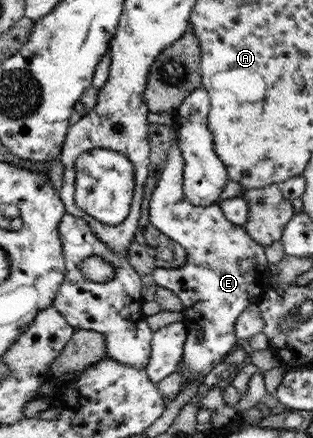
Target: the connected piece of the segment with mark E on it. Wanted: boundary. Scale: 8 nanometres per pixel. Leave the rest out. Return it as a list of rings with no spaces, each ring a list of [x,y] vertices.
[[[179,138],[171,144],[167,163],[159,176],[156,188],[149,200],[149,219],[154,228],[163,235],[174,239],[187,252],[186,262],[180,267],[170,270],[155,269],[153,279],[158,287],[171,290],[183,304],[183,324],[186,326],[186,341],[184,344],[183,360],[176,367],[174,373],[156,384],[164,400],[168,404],[174,400],[183,388],[190,385],[194,380],[204,377],[232,353],[232,348],[237,345],[236,322],[238,316],[243,314],[250,304],[258,304],[263,294],[272,288],[274,276],[270,271],[269,262],[265,255],[265,248],[251,239],[244,227],[228,220],[219,203],[199,207],[185,199],[183,193],[183,168],[184,159],[179,149]]]

